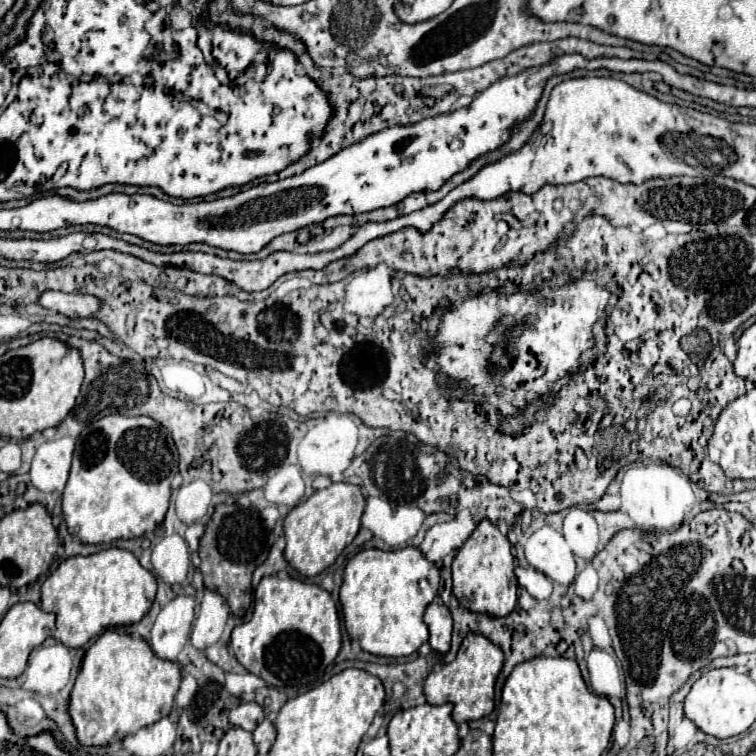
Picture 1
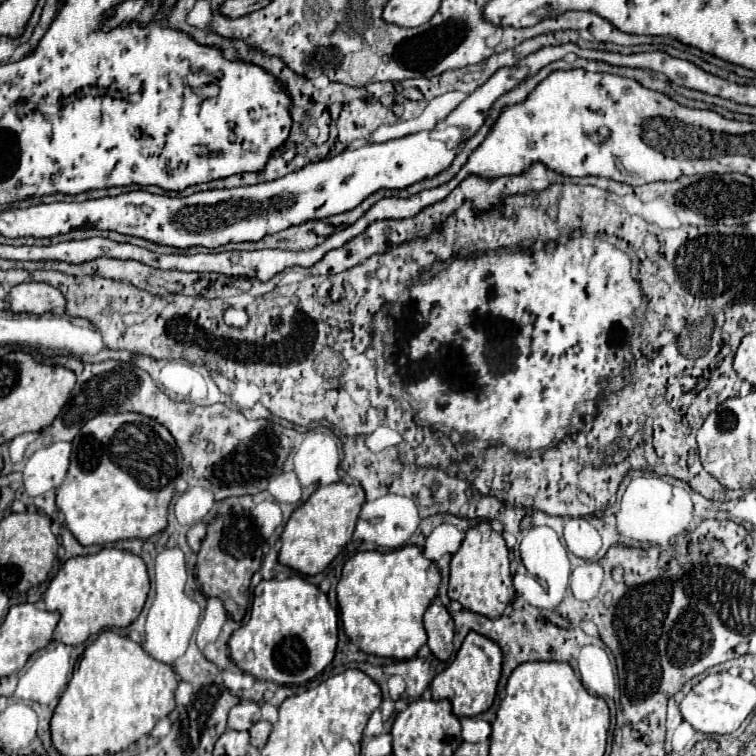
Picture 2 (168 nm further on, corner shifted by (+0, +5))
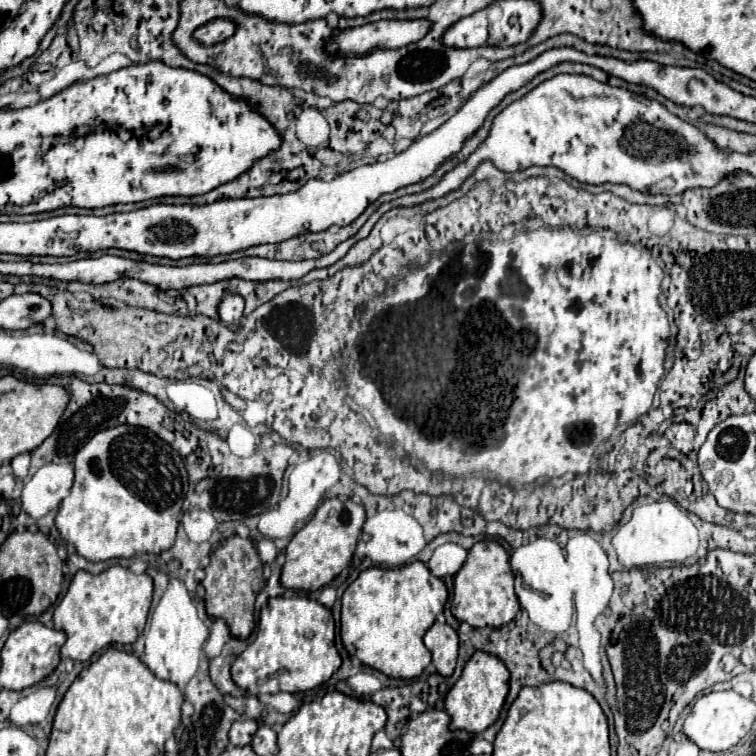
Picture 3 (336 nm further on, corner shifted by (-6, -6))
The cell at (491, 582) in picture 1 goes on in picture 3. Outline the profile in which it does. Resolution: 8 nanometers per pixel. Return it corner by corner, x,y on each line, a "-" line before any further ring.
478,541
470,551
462,569
454,577
452,615
470,627
502,627
508,625
520,611
514,595
514,573
506,549
496,541

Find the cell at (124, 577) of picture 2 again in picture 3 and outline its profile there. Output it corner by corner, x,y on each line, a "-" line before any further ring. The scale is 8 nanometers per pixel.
114,565
100,575
78,571
68,587
68,593
54,611
54,627
66,633
66,643
60,649
62,657
84,663
112,643
134,643
144,629
152,591
152,577
146,573
136,575
120,565

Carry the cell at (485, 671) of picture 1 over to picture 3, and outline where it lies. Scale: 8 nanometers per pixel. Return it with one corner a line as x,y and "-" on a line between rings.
476,651
470,657
470,661
466,663
460,679
456,681
456,685
448,691
448,695
444,699
446,713
452,719
448,727
452,727
452,731
464,729
468,733
486,731
498,719
498,715
502,711
502,705
508,695
508,679
510,679
510,673
504,667
504,663
500,663
500,659
496,659
490,653

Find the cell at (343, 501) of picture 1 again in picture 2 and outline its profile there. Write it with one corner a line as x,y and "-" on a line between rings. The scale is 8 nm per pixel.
328,484
320,486
304,504
300,504
290,520
284,526
284,532
280,536
282,548
278,554
278,560
292,570
298,570
300,574
314,576
322,572
336,556
338,552
352,540
358,512
364,502
364,490
358,484

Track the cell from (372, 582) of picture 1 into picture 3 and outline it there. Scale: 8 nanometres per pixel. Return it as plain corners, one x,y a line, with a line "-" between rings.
422,561
400,569
370,567
342,595
342,645
362,665
382,671
388,677
416,679
426,669
426,655
430,655
422,637
442,613
446,599
446,585

